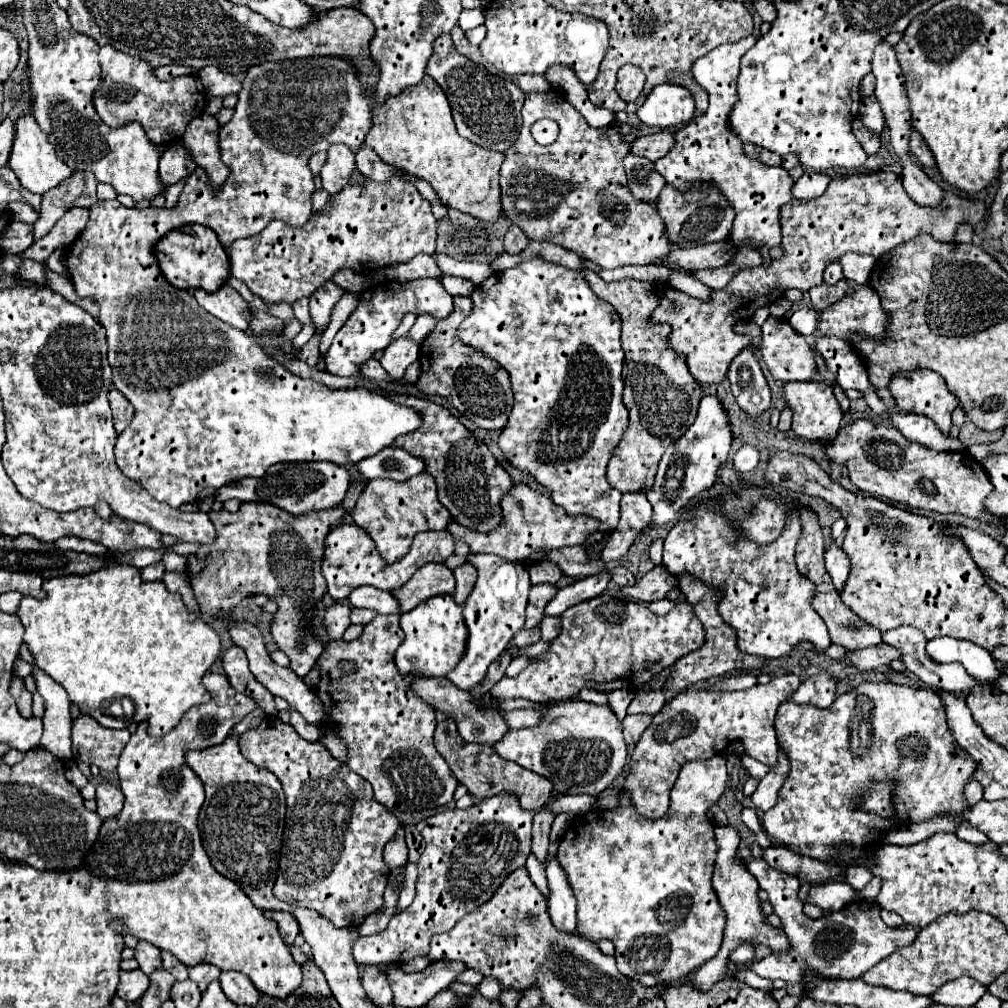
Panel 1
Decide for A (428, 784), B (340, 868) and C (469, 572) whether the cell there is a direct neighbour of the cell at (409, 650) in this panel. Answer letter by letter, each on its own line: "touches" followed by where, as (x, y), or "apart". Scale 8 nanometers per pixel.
A: touches (397, 648)
B: apart
C: touches (456, 601)

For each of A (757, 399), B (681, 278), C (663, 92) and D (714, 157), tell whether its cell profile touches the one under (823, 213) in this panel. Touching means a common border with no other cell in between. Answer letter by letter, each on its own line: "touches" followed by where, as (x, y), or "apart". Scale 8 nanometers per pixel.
A: touches (733, 358)
B: touches (692, 296)
C: apart
D: touches (779, 220)

